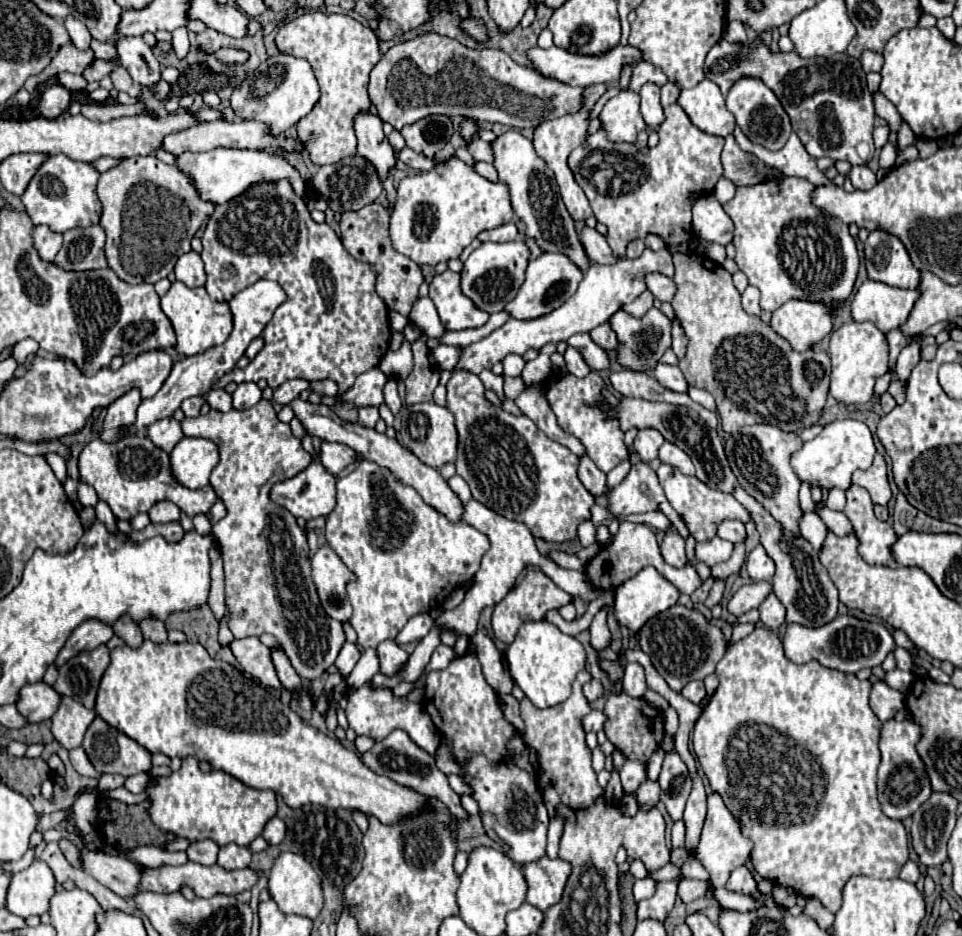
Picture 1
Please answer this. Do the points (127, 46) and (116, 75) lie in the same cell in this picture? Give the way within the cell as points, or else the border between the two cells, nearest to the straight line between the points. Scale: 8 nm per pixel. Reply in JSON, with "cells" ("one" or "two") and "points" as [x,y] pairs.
{"cells":"two","points":[[121,64],[124,66],[124,69],[126,69],[126,71],[130,74],[130,77],[136,83],[139,83],[143,88]]}

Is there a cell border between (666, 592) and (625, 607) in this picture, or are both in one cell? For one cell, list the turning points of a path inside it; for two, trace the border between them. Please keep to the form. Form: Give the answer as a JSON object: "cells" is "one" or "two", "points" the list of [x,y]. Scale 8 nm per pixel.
{"cells":"one","points":[[643,599]]}

